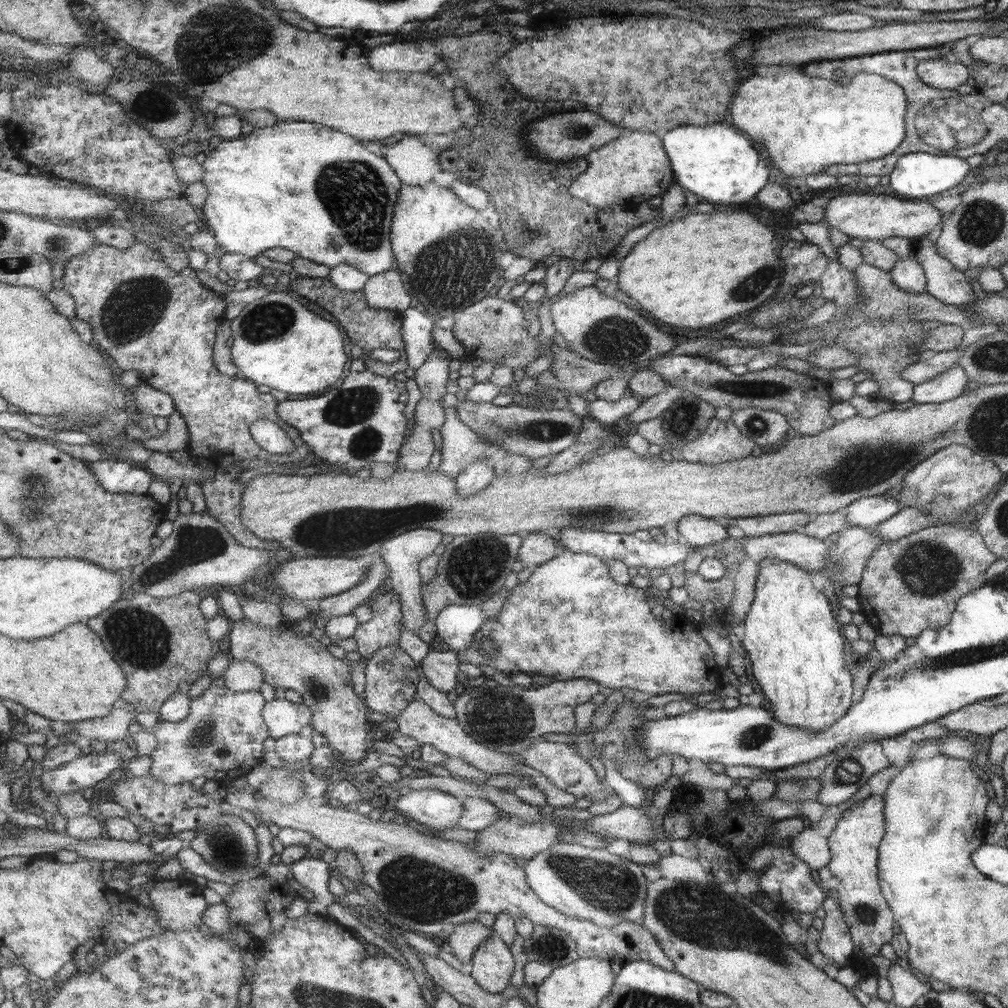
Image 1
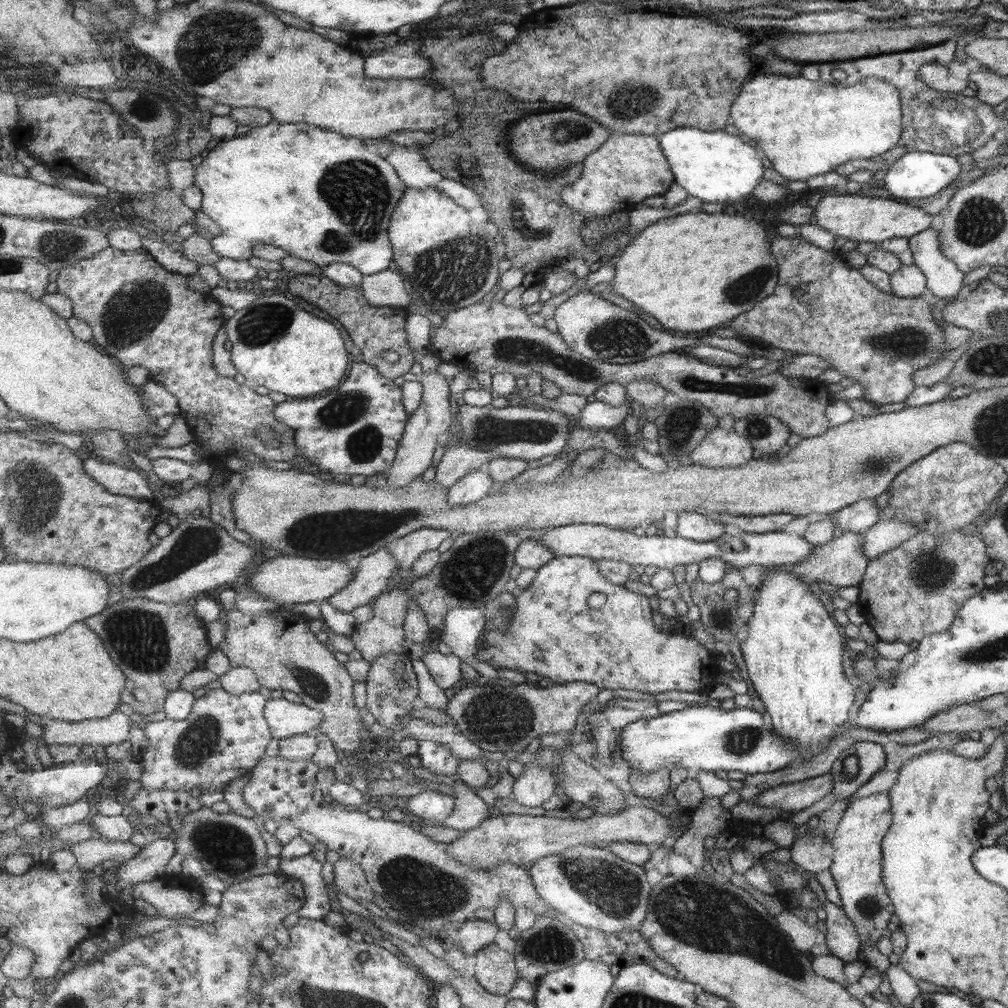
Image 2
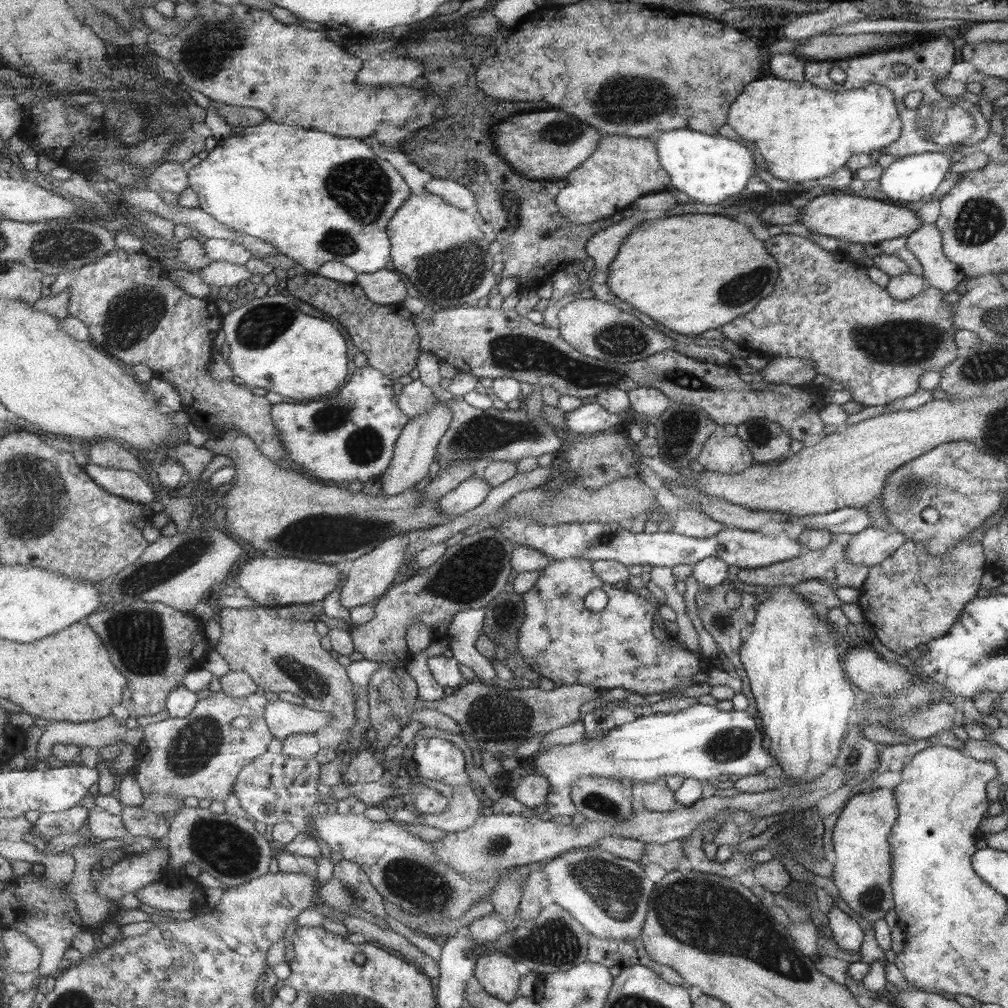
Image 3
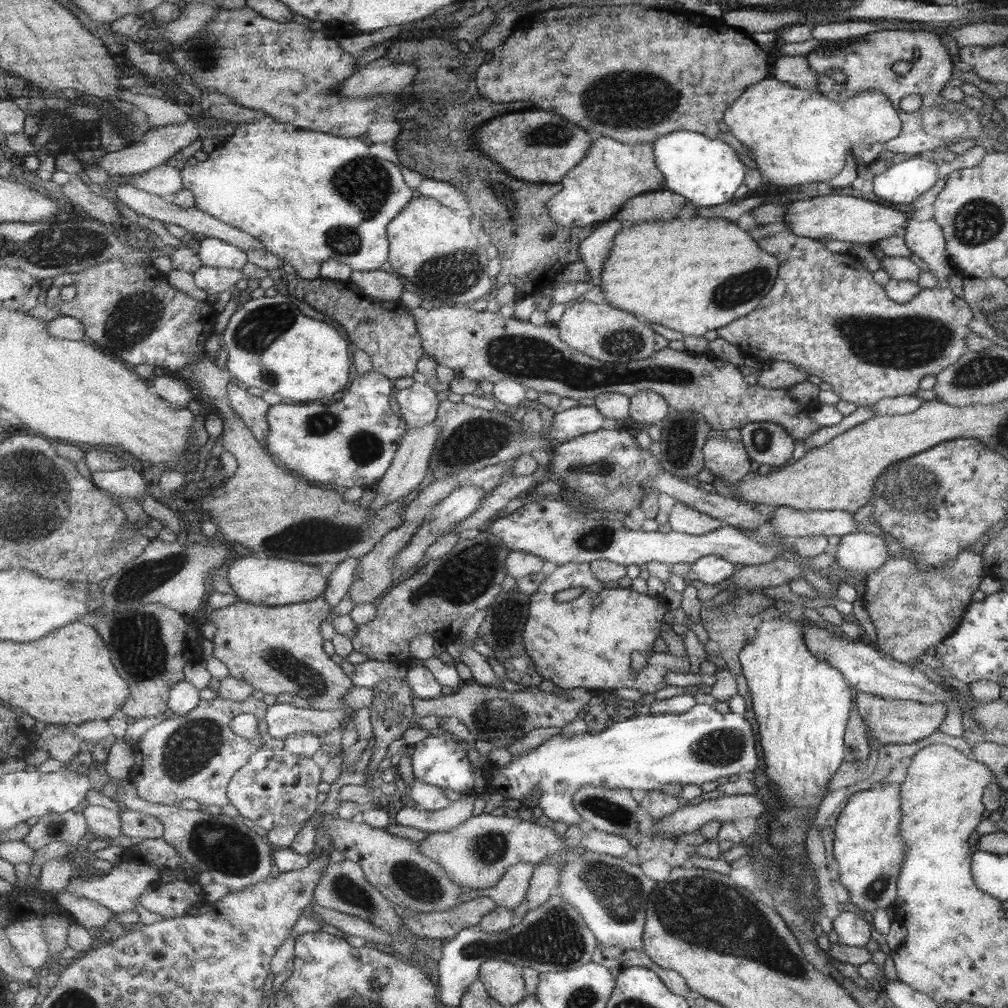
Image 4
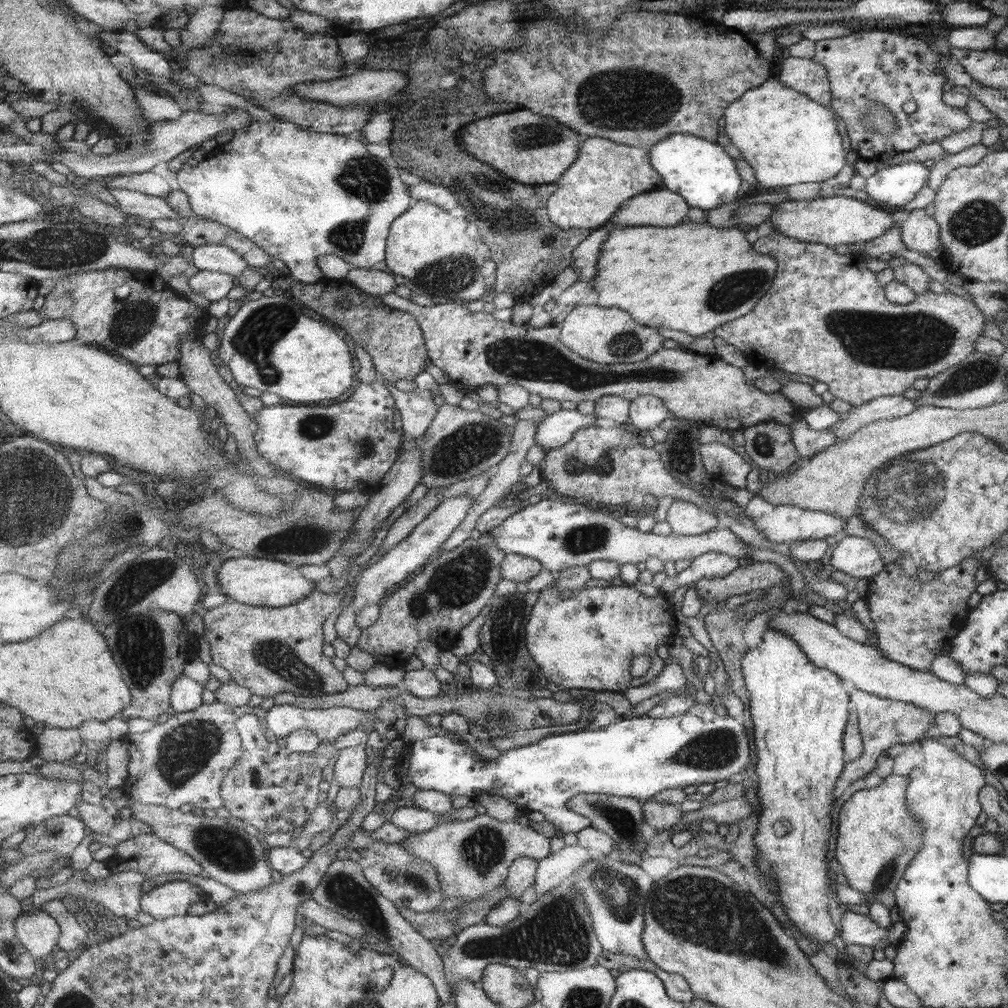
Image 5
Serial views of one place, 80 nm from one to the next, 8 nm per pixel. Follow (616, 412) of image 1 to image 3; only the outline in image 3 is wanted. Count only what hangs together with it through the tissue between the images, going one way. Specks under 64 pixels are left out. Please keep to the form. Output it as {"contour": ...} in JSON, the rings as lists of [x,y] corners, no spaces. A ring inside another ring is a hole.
{"contour":[[[596,402],[583,404],[572,410],[564,413],[564,428],[569,430],[571,434],[583,436],[590,433],[600,433],[607,430],[611,426],[623,420],[621,414],[609,414],[603,410]]]}

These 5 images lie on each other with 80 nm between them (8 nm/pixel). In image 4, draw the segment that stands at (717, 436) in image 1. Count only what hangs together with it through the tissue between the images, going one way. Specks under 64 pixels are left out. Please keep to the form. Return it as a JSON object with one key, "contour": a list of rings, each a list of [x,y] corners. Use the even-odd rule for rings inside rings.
{"contour":[[[707,439],[702,446],[704,467],[714,477],[726,482],[740,482],[751,470],[749,455],[739,441]]]}

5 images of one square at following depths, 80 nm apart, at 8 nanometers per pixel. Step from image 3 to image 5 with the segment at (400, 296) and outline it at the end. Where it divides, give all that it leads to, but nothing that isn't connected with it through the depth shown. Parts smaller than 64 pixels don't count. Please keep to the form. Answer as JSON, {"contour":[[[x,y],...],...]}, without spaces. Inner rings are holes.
{"contour":[[[354,267],[347,276],[349,282],[364,290],[367,294],[382,297],[395,290],[395,278],[390,271],[371,270]]]}

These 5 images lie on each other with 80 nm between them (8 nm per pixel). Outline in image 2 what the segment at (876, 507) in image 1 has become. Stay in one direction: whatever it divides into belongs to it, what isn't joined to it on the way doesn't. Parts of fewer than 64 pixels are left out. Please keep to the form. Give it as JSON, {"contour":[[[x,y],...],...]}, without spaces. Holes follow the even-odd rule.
{"contour":[[[861,499],[839,509],[832,518],[832,524],[839,530],[862,534],[879,520],[879,513],[873,505],[873,499]]]}

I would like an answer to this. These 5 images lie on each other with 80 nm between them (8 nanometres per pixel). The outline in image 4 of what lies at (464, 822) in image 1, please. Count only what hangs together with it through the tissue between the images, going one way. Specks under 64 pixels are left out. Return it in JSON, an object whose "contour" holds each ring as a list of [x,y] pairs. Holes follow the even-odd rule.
{"contour":[[[475,792],[463,794],[459,800],[453,801],[443,810],[430,811],[419,807],[402,808],[394,818],[395,822],[403,826],[418,828],[423,832],[436,833],[448,831],[462,825],[473,817],[473,802],[479,795]]]}

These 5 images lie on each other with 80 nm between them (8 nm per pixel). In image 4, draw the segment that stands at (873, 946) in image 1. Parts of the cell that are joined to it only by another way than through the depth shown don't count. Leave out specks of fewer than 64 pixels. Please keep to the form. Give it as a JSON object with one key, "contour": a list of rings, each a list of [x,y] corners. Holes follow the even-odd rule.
{"contour":[[[876,782],[867,790],[853,793],[842,804],[839,816],[834,823],[834,839],[832,853],[839,870],[837,882],[841,883],[849,893],[849,902],[860,908],[873,912],[875,908],[887,909],[897,896],[897,882],[902,869],[903,858],[906,857],[908,846],[899,836],[902,822],[901,786],[898,782]]]}

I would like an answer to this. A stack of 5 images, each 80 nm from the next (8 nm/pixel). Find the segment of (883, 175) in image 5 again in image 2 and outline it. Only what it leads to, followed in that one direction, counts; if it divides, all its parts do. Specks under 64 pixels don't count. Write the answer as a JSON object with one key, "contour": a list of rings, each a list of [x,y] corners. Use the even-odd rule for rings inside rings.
{"contour":[[[918,150],[903,154],[898,161],[887,170],[882,181],[884,189],[889,192],[893,198],[901,200],[917,200],[917,198],[928,198],[936,194],[959,174],[961,165],[955,158],[947,154],[931,154]]]}

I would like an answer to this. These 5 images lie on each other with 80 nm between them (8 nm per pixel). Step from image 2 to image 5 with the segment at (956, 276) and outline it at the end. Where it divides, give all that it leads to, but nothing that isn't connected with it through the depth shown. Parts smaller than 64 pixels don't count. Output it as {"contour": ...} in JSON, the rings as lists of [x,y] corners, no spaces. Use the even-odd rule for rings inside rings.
{"contour":[[[915,209],[900,224],[901,243],[907,250],[916,250],[919,254],[929,255],[935,262],[940,262],[942,255],[939,243],[938,223],[923,214],[923,209]]]}

